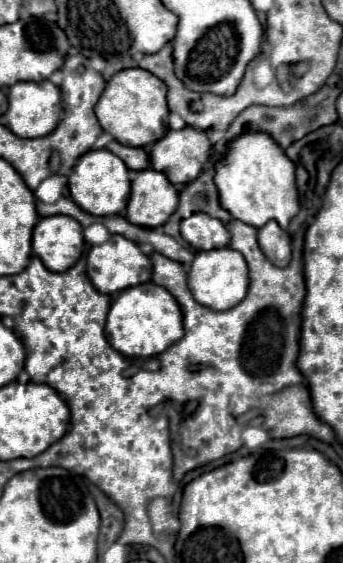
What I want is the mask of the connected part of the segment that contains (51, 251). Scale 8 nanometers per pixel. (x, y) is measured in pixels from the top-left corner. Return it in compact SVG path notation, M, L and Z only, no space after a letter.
M68 215L40 219L34 227L32 249L50 271L70 269L84 251L82 225Z

